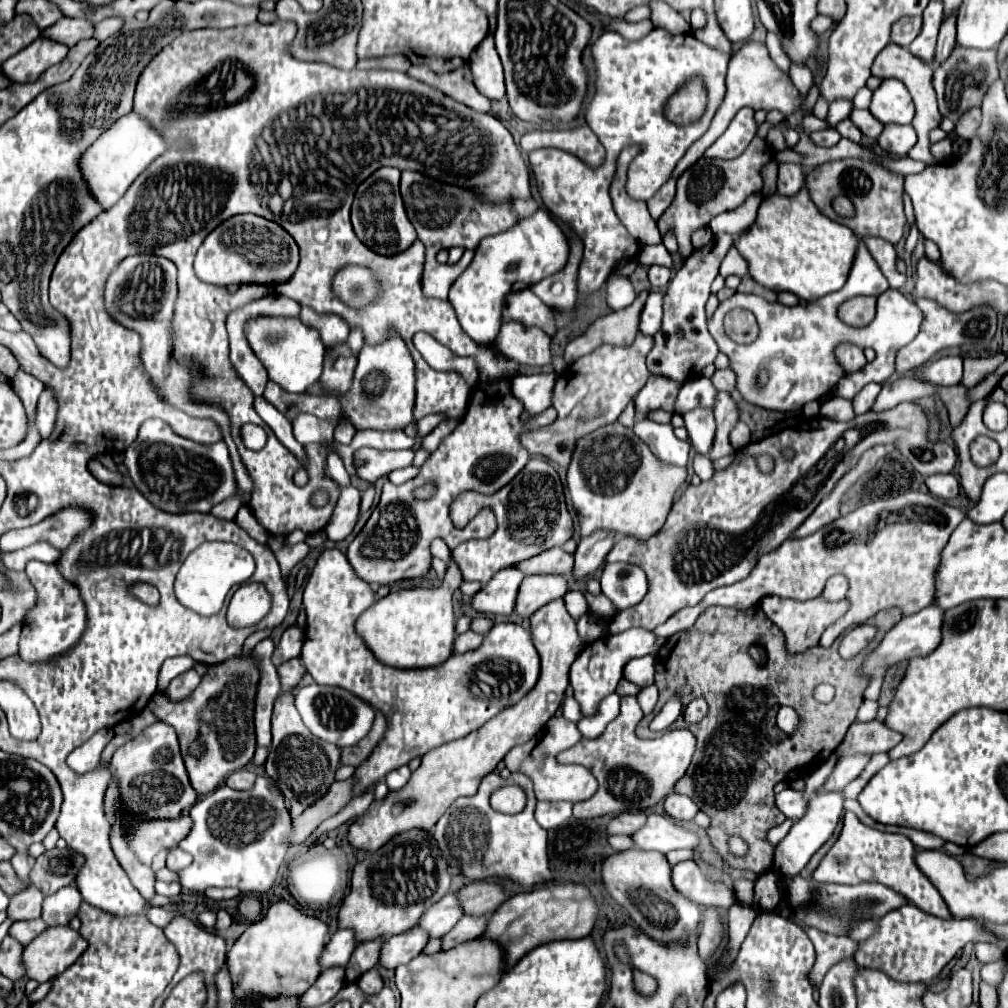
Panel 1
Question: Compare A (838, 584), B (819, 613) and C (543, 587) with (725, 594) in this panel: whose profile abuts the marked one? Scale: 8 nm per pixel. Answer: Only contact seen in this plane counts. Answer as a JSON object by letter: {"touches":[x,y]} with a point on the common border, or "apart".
{"A":{"touches":[833,575]},"B":{"touches":[788,598]},"C":"apart"}

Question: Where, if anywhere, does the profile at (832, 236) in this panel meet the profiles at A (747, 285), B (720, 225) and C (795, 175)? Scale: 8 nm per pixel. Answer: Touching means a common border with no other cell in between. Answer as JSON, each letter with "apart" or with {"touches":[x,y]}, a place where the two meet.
{"A":{"touches":[762,284]},"B":{"touches":[754,222]},"C":{"touches":[790,196]}}

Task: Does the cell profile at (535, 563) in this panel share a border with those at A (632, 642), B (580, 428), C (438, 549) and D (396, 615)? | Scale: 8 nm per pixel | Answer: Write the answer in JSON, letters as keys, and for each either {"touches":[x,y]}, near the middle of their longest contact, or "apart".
{"A":"apart","B":"apart","C":"apart","D":"apart"}

